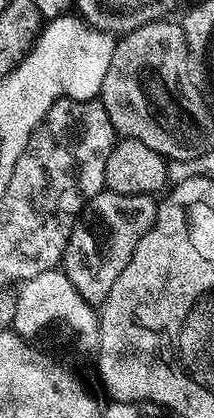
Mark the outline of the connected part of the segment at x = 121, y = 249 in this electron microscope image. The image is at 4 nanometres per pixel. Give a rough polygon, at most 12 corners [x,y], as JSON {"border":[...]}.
{"border":[[151,194],[85,202],[62,271],[103,304],[152,227]]}

